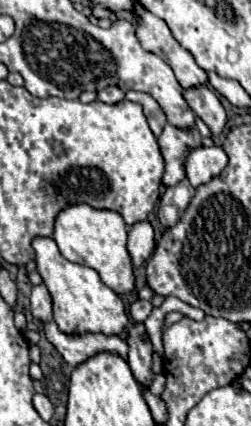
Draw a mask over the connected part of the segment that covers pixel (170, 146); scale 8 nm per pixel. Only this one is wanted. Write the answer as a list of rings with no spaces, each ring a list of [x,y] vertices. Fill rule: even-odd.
[[[166,125],[162,135],[158,137],[158,145],[160,145],[162,157],[166,161],[166,171],[164,171],[162,183],[170,187],[170,185],[180,183],[186,177],[184,159],[192,147],[202,145],[202,135],[196,127],[178,129],[174,125]]]

